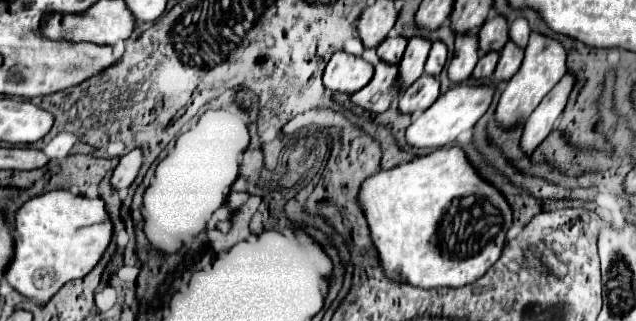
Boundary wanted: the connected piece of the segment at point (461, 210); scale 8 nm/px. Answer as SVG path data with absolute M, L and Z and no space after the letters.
M459 146L439 148L425 156L417 156L407 164L379 170L361 184L357 206L367 220L371 242L379 254L385 276L389 280L409 282L411 286L425 290L443 286L459 288L481 278L499 258L505 244L505 234L513 220L505 198L477 176Z

